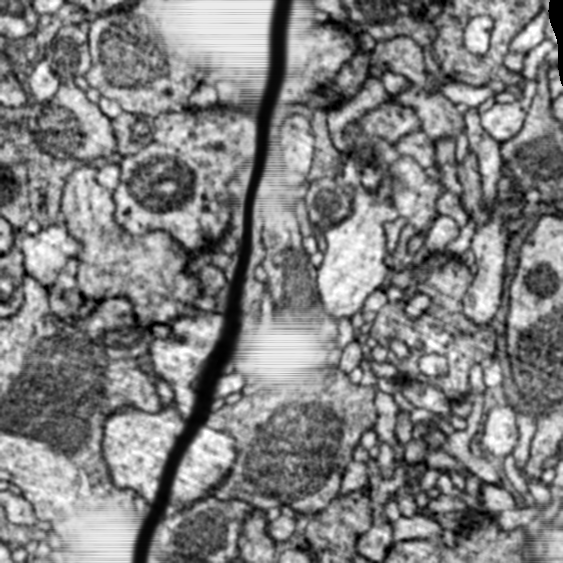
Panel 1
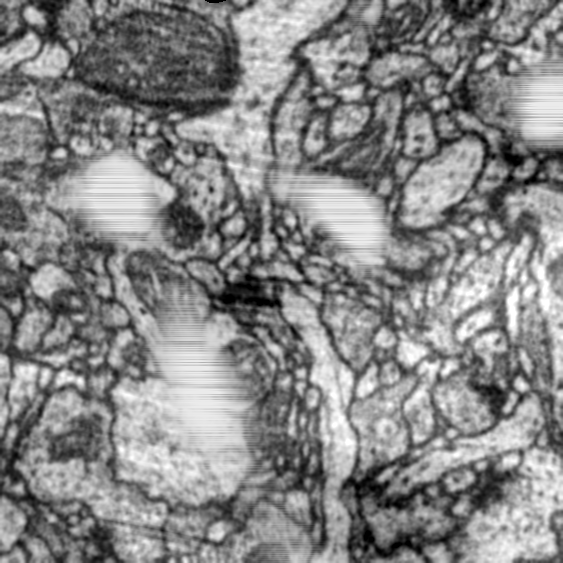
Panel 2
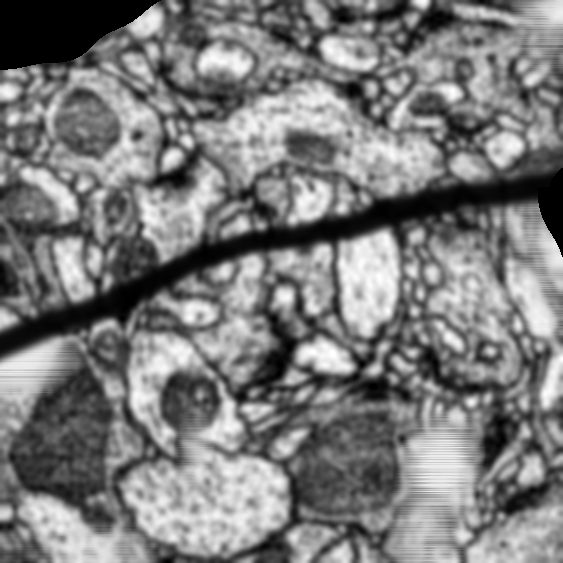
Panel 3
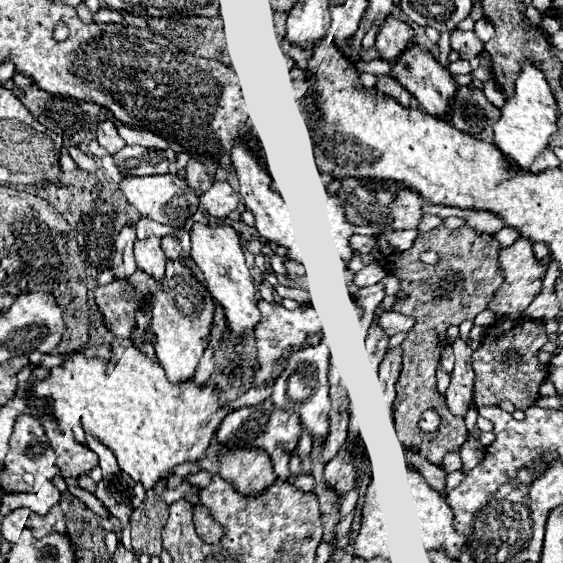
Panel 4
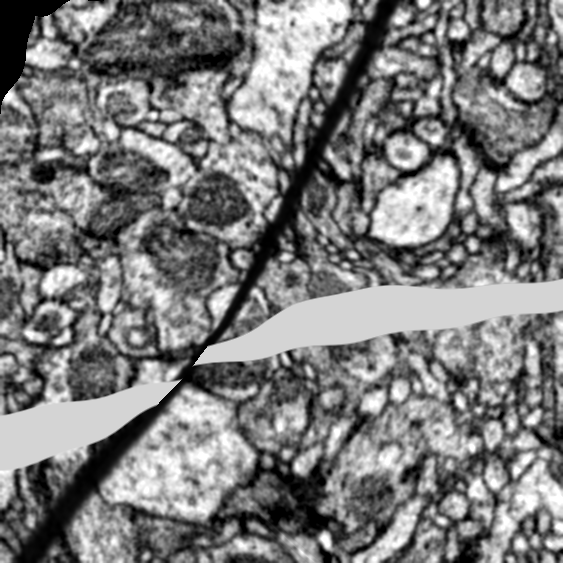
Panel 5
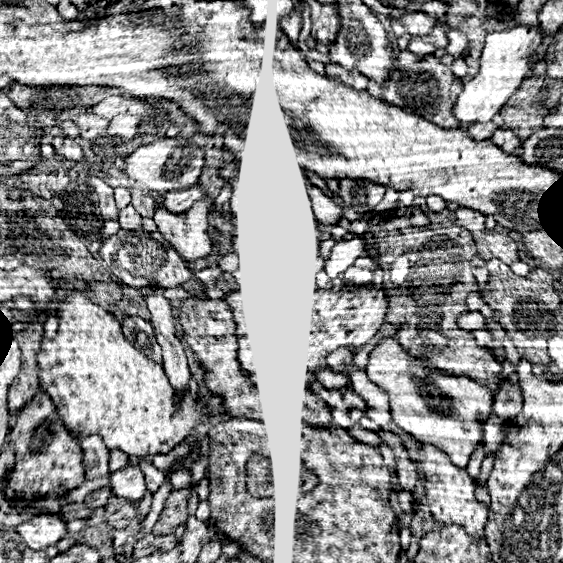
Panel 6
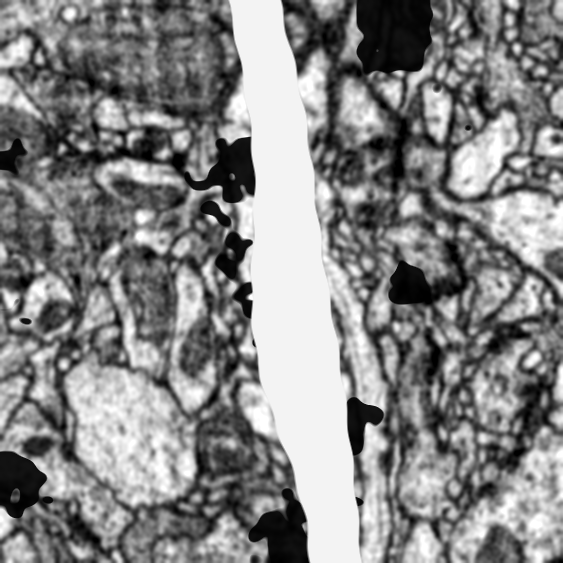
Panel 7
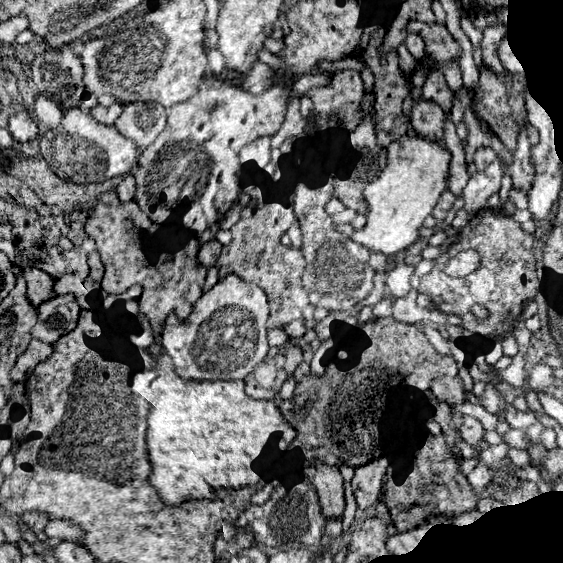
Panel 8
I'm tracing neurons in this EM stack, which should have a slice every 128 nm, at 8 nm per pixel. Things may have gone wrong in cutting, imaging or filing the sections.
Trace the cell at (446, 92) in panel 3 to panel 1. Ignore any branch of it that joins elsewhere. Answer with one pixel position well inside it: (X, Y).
(394, 83)

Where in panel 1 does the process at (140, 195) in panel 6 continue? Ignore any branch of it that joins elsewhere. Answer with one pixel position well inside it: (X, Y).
(212, 278)

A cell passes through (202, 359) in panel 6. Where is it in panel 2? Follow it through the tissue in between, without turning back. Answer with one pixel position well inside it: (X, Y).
(297, 503)

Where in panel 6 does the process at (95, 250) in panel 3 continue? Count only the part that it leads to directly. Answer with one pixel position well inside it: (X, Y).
(123, 195)

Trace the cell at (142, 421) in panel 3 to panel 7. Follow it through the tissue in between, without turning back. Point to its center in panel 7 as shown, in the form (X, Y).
(191, 360)

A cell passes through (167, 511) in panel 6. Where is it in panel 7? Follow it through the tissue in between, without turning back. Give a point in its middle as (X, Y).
(136, 548)

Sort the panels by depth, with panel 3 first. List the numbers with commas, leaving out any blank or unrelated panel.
3, 1, 8, 5, 2, 7, 4, 6

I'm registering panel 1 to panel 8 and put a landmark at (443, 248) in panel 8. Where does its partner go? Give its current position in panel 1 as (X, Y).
(398, 290)

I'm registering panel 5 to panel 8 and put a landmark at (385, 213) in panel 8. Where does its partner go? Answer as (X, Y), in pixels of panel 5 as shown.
(383, 250)

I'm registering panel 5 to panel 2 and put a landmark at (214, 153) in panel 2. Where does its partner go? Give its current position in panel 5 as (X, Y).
(251, 139)

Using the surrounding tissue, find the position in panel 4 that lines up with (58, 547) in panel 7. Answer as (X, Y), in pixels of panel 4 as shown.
(82, 526)

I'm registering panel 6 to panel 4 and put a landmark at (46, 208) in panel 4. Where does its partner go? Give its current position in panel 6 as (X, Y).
(13, 187)

